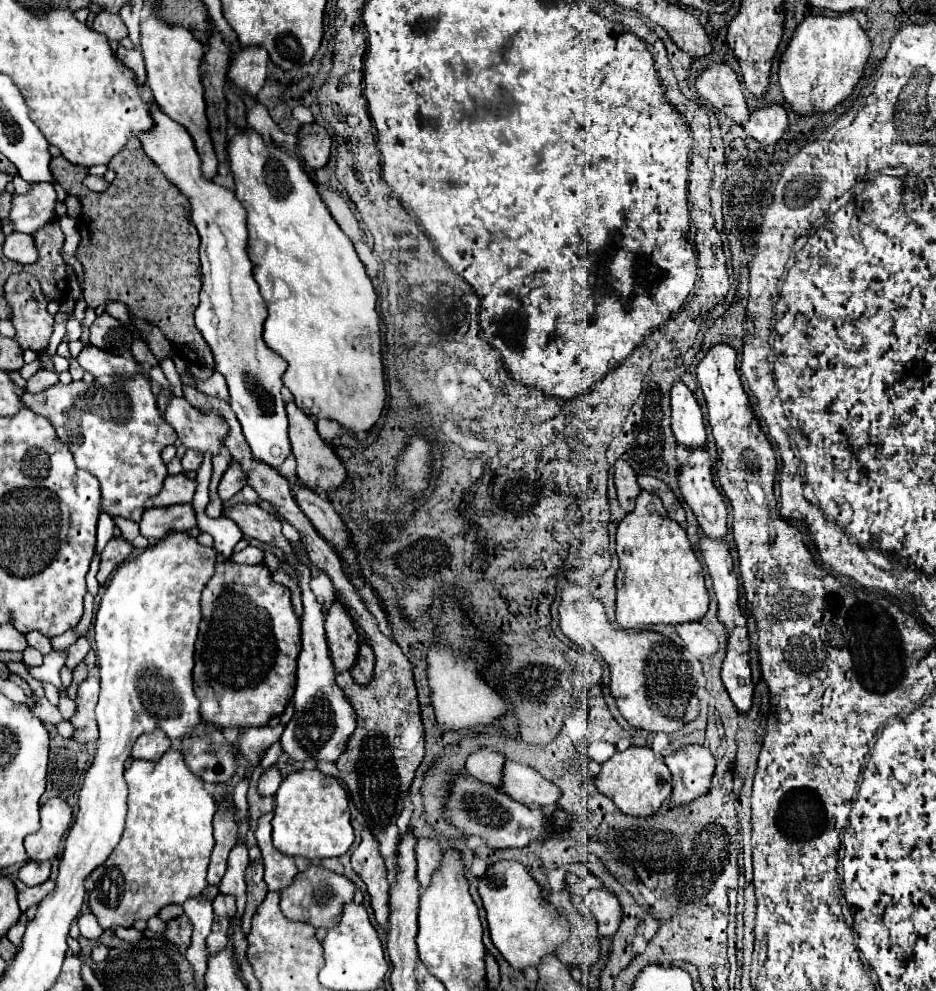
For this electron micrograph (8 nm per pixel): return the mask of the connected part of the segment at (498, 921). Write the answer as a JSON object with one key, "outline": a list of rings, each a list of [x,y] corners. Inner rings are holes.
{"outline":[[[499,861],[479,879],[479,895],[487,913],[493,945],[513,969],[539,967],[541,959],[555,955],[557,947],[569,941],[569,923],[543,897],[541,887],[517,861]]]}

